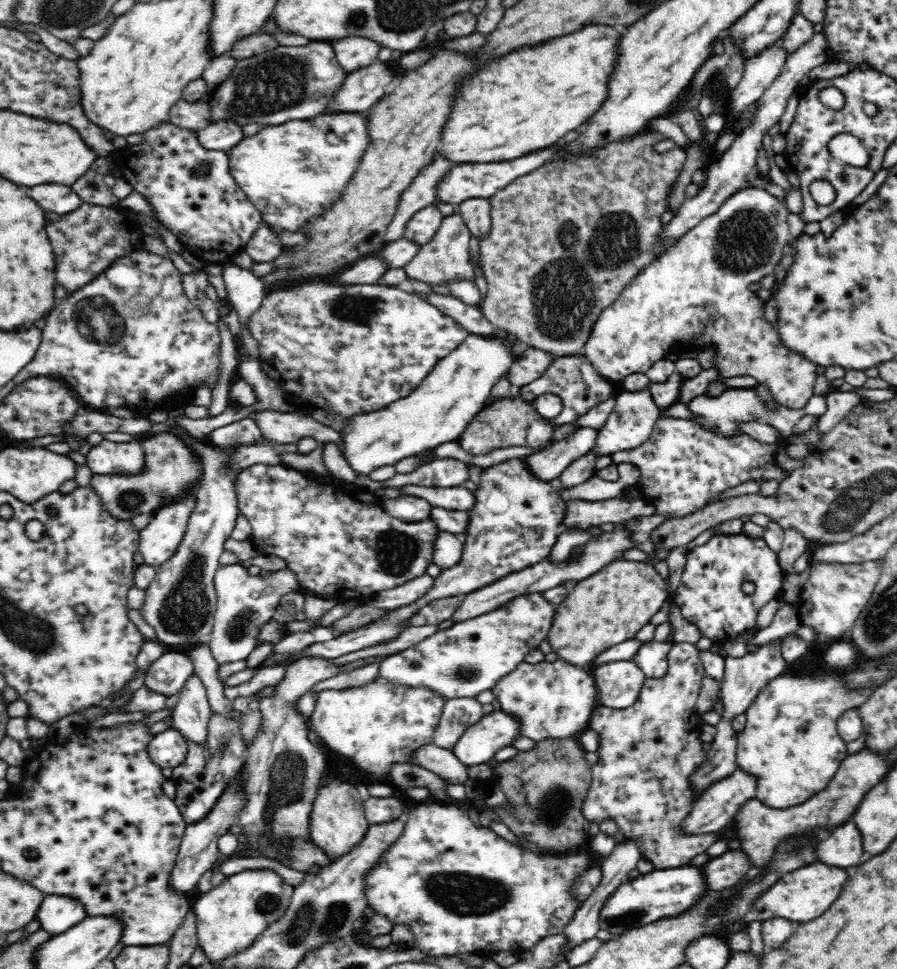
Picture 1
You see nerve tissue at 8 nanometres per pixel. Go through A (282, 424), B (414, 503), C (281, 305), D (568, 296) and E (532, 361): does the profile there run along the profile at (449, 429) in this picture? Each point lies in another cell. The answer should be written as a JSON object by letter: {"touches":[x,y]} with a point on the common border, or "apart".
{"A":{"touches":[342,441]},"B":"apart","C":{"touches":[412,391]},"D":{"touches":[513,335]},"E":{"touches":[511,365]}}

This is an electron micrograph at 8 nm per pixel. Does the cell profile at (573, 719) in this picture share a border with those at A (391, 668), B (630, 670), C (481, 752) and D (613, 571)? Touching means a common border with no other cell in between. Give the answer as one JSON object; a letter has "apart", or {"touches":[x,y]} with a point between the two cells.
{"A":{"touches":[507,674]},"B":{"touches":[595,688]},"C":{"touches":[514,717]},"D":{"touches":[570,663]}}

